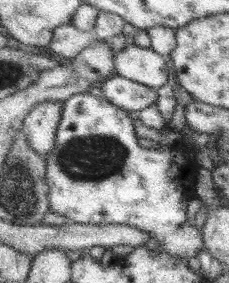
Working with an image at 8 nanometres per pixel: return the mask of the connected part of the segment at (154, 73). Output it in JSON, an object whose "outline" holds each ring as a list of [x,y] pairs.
{"outline":[[[126,44],[115,56],[115,68],[120,76],[157,90],[168,84],[167,58],[151,48]]]}

